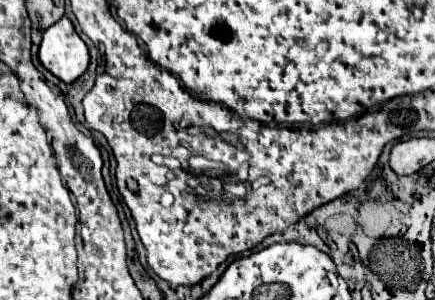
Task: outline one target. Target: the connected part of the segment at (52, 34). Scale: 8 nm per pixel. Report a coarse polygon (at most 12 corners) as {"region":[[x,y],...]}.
{"region":[[68,16],[44,32],[38,56],[66,84],[86,72],[88,46]]}

